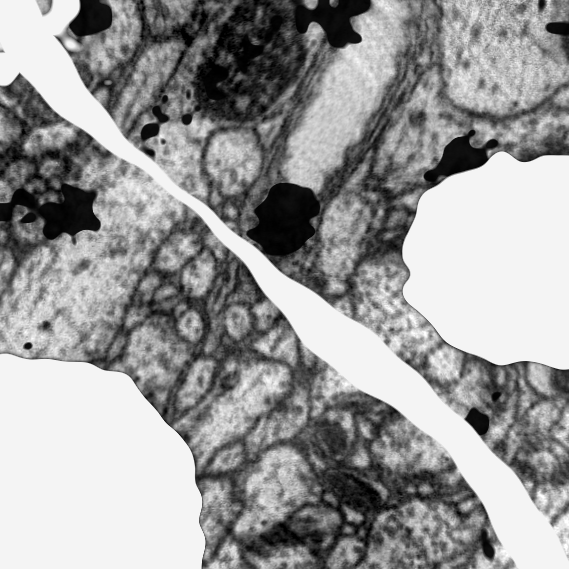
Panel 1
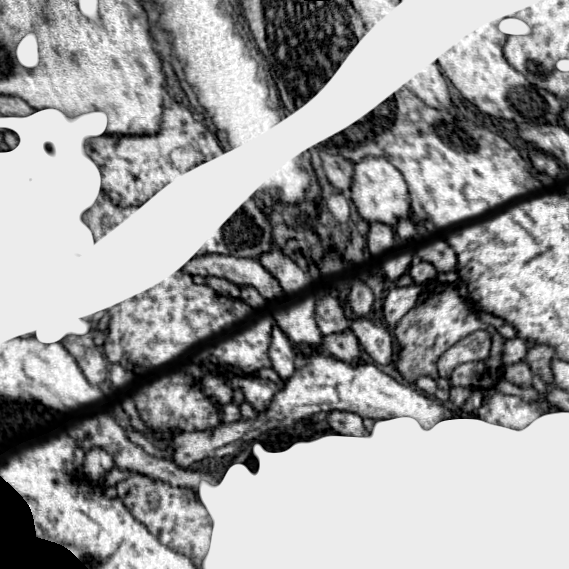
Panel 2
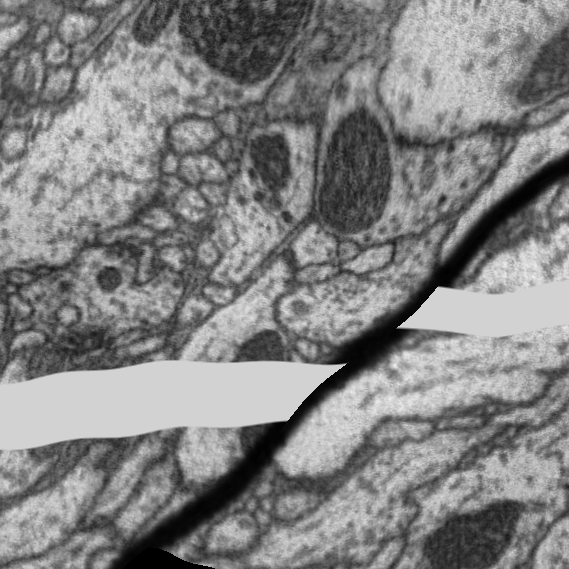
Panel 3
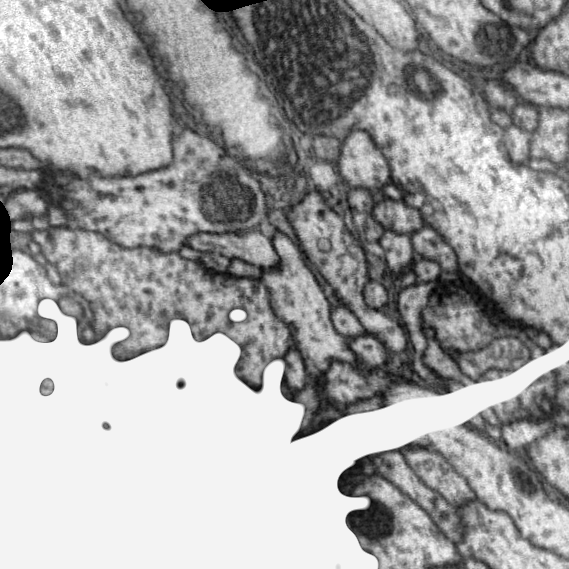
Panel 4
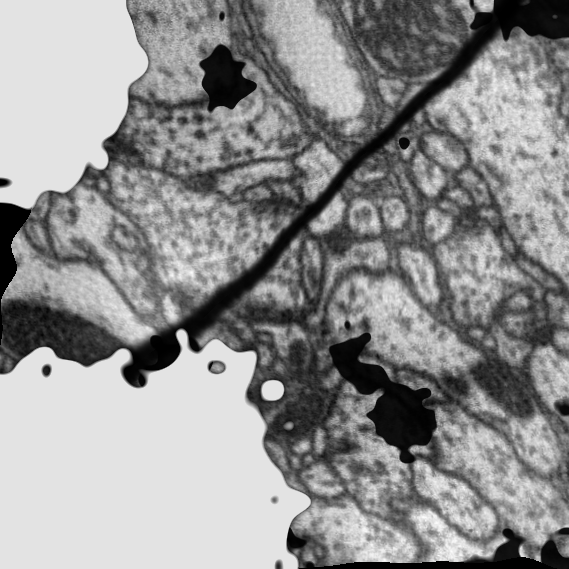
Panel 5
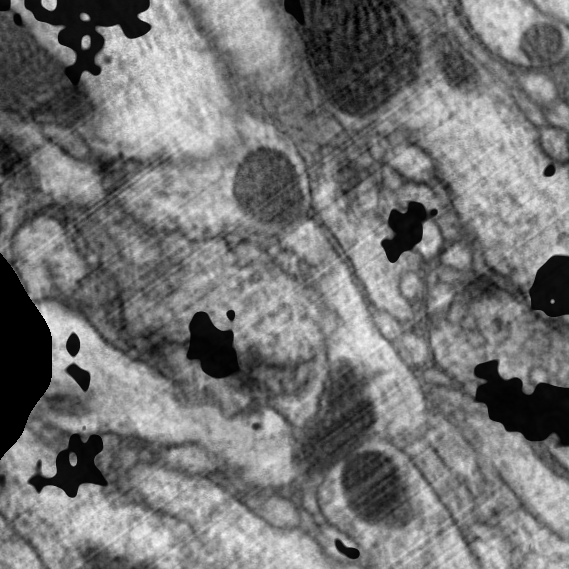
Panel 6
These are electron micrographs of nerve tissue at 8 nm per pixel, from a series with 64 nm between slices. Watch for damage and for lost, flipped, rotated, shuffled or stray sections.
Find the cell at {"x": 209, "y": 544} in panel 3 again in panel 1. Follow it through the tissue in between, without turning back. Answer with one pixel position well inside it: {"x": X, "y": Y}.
{"x": 347, "y": 550}

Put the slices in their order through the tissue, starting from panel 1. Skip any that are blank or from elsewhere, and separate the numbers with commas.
1, 5, 2, 4, 6, 3

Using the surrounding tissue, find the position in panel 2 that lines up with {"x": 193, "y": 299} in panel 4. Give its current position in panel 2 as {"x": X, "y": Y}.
{"x": 207, "y": 322}

